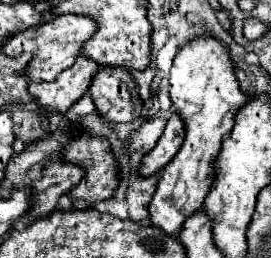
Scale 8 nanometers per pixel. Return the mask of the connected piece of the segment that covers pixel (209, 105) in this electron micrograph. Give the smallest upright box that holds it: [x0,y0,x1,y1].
[140,36,248,236]

